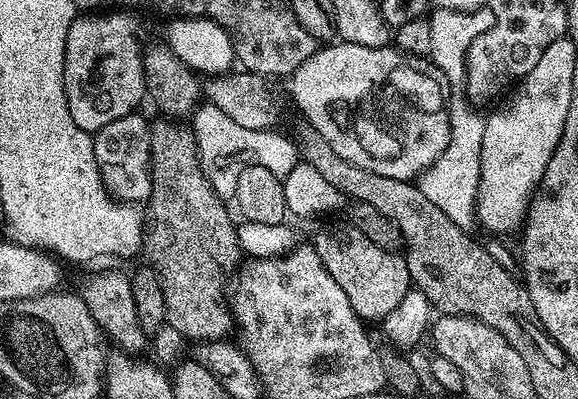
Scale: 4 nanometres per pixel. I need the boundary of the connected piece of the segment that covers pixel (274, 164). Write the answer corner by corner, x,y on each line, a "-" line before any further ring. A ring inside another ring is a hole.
211,104
199,105
193,115
192,133
198,144
200,165
207,175
212,176
215,183
222,182
226,174
233,175
244,166
263,165
276,177
283,179
300,160
300,150
293,146
277,129
252,131
239,124
-
214,174
214,176
212,175

